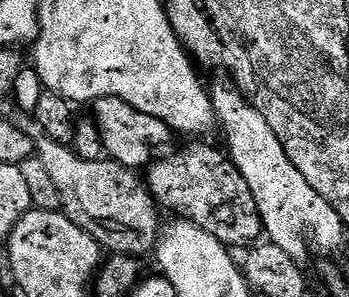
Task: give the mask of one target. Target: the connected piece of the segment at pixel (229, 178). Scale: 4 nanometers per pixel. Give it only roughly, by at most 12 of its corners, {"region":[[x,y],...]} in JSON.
{"region":[[211,145],[146,170],[156,205],[228,247],[264,236],[257,199]]}

